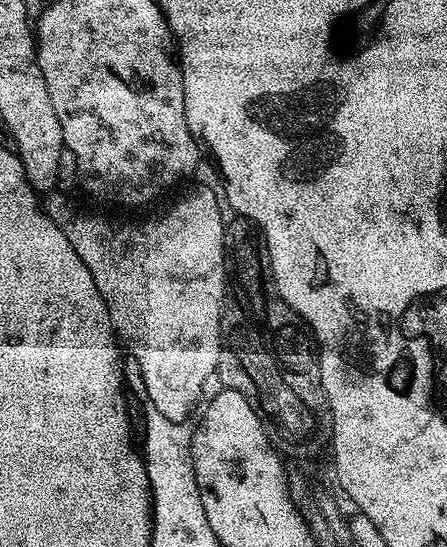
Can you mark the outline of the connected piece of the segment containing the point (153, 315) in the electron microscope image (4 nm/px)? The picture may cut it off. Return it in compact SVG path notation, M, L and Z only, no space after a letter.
M208 188L202 189L201 192L192 192L185 200L178 201L169 212L164 212L161 216L154 217L153 220L144 220L141 224L115 224L114 221L107 220L104 216L95 216L92 212L80 212L79 206L70 197L63 196L60 190L53 191L46 200L46 211L49 218L58 226L58 230L62 230L62 234L66 234L66 238L70 242L70 246L74 246L78 258L82 258L82 262L86 262L86 270L90 270L90 274L94 278L94 286L98 286L98 294L106 302L117 337L127 351L128 348L132 351L132 356L136 359L137 366L140 367L140 376L144 379L146 397L154 402L160 415L175 422L184 422L189 419L187 416L192 412L191 404L198 400L202 382L206 382L206 378L210 378L210 374L216 371L216 363L220 361L222 343L220 314L224 310L226 295L226 265L224 263L226 219L224 220L225 209L222 207L221 197L217 196Z

